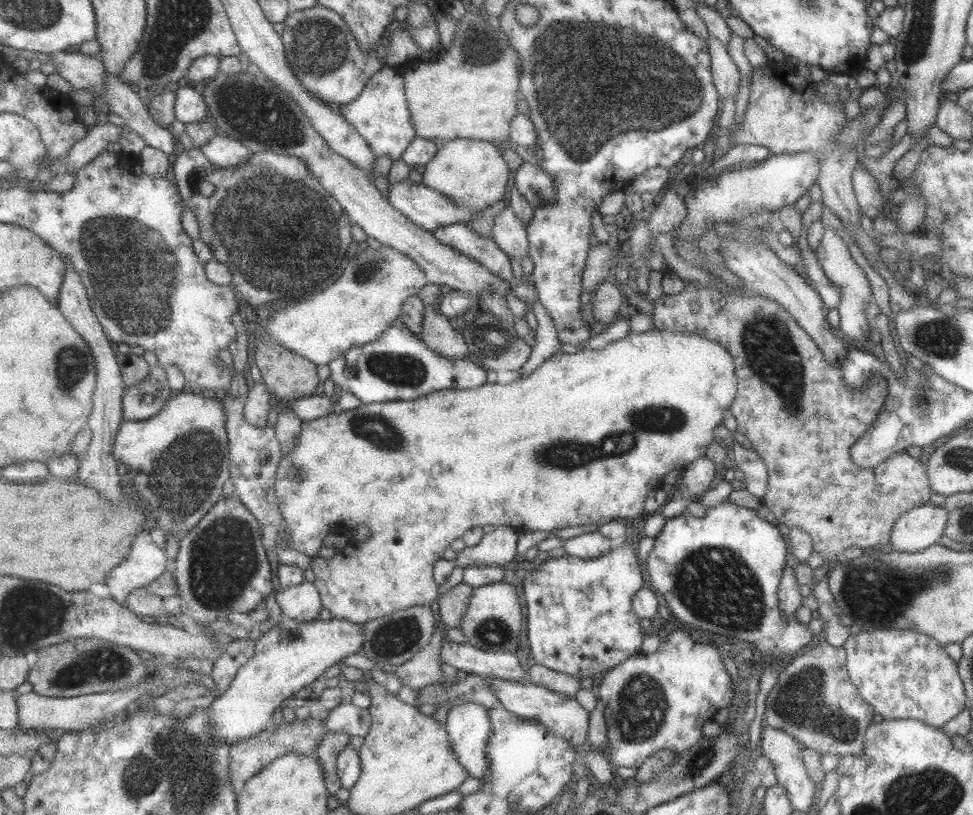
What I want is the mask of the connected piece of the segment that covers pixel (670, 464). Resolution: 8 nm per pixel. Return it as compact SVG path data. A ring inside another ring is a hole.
M652 329L640 333L627 333L627 336L624 336L620 339L615 339L605 345L601 350L591 350L585 348L585 350L579 351L575 354L567 354L559 352L547 362L543 363L533 374L523 377L523 379L516 379L511 383L501 385L497 382L495 383L485 383L479 388L475 389L445 389L444 391L435 391L428 396L420 397L419 399L405 400L405 401L393 401L393 402L374 402L371 404L361 404L359 407L356 407L351 410L341 411L333 414L328 414L327 416L322 416L321 418L316 418L315 420L304 421L303 423L303 434L299 437L298 442L295 444L292 452L284 455L281 459L281 464L279 465L277 482L276 482L276 492L278 496L278 501L280 508L282 510L284 520L289 524L291 532L293 532L293 545L295 549L305 555L312 557L311 560L311 570L315 576L314 583L317 585L319 592L321 593L322 603L324 608L327 608L331 612L332 617L337 617L340 619L347 619L353 621L354 623L361 623L365 625L371 620L376 618L381 618L382 616L387 616L388 614L393 614L397 610L405 610L405 608L411 608L413 606L436 606L439 598L442 595L443 587L434 579L434 570L436 567L436 562L439 559L443 558L443 552L445 548L449 548L457 538L462 538L462 536L473 530L473 528L487 526L487 524L492 524L495 527L508 526L508 527L517 527L518 529L525 531L536 531L543 530L543 532L555 532L557 530L563 530L563 528L572 528L575 526L585 526L585 524L595 524L600 525L607 523L610 520L625 520L627 518L635 518L638 515L644 515L643 511L643 502L646 499L647 492L651 490L656 490L657 488L662 488L663 476L671 470L678 470L686 467L688 464L691 464L693 460L705 455L707 446L712 442L712 437L714 436L713 428L716 429L717 425L721 425L723 420L723 410L729 408L729 404L733 402L735 398L735 392L737 392L737 377L735 377L735 370L733 370L733 359L731 355L727 353L725 348L721 347L719 343L713 342L711 340L705 339L697 333L678 333L673 331L667 331L665 329ZM357 524L363 524L363 526L368 526L370 529L370 536L367 540L358 541L356 546L351 546L351 554L347 554L345 550L339 552L335 558L321 558L316 557L316 554L319 554L319 550L323 548L323 538L329 536L332 532L339 532L343 528L339 528L339 525L345 525L345 528L357 528Z

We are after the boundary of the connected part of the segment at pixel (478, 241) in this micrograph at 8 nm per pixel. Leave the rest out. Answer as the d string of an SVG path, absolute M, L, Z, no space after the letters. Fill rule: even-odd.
M462 223L442 227L435 230L434 234L440 242L481 261L493 273L509 281L511 290L518 285L513 276L511 257L500 248L493 237L482 236L471 226Z

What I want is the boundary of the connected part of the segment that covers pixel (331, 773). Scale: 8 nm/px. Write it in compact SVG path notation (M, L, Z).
M329 733L329 736L321 741L321 746L317 749L319 763L323 765L328 790L331 795L335 795L341 788L344 788L338 770L338 760L341 751L350 746L351 739L352 736L347 733Z

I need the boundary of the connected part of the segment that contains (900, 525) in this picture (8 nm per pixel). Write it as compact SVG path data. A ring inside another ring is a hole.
M929 503L905 511L891 526L887 548L899 552L919 552L937 543L944 534L947 510Z

